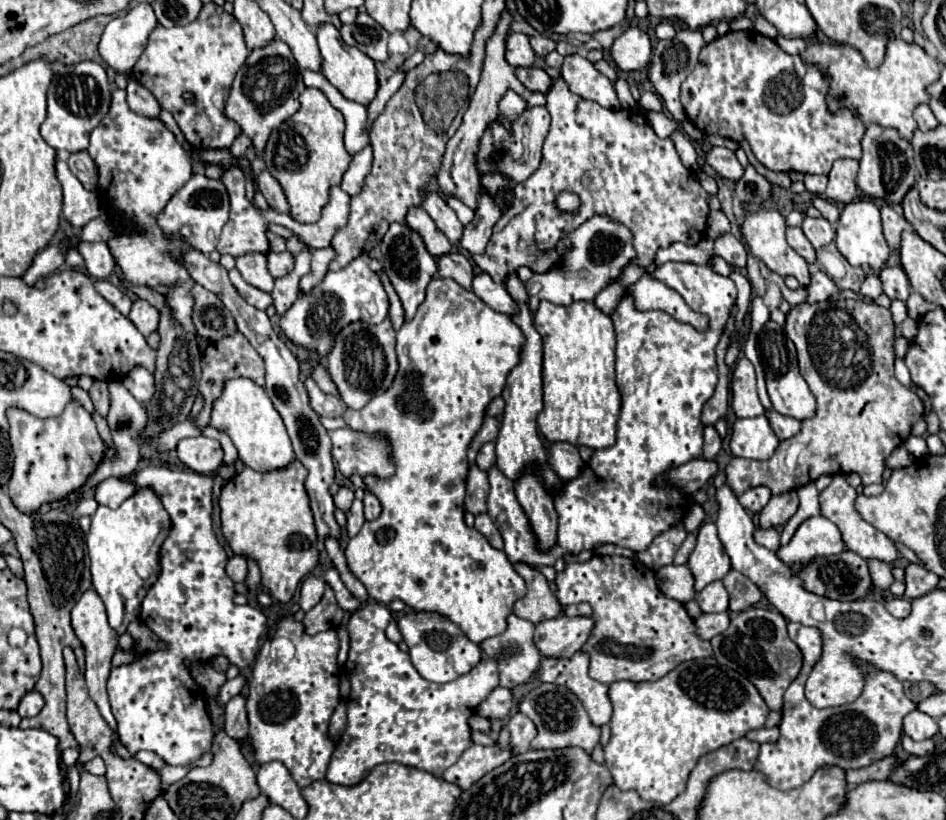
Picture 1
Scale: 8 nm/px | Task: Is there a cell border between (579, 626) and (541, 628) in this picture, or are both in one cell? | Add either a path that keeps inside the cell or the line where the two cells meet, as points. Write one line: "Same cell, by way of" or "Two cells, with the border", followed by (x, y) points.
Same cell, by way of (568, 641)

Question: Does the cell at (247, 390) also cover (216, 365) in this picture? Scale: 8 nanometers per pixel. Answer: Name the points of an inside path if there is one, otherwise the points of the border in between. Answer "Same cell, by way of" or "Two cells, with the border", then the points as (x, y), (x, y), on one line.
Two cells, with the border (215, 400), (223, 392), (224, 383), (236, 377), (247, 377), (249, 380), (254, 381), (256, 385), (264, 386)

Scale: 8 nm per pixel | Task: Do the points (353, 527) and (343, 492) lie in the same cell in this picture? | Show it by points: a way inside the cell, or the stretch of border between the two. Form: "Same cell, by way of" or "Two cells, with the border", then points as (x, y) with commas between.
Two cells, with the border (346, 512), (350, 510), (350, 507), (352, 506), (352, 503), (355, 499)

